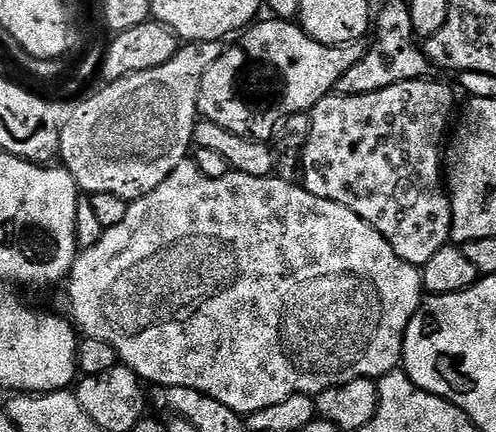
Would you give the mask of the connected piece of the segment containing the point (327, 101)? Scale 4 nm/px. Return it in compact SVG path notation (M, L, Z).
M427 77L388 85L388 89L380 89L376 93L325 95L309 112L312 131L302 146L301 186L317 199L336 201L352 209L356 217L368 221L368 225L372 225L372 229L376 229L376 233L380 233L384 241L392 245L401 259L419 269L435 257L440 249L447 247L452 239L452 209L444 182L442 143L446 130L448 135L455 118L455 88L451 87L446 83L437 83L434 77Z

